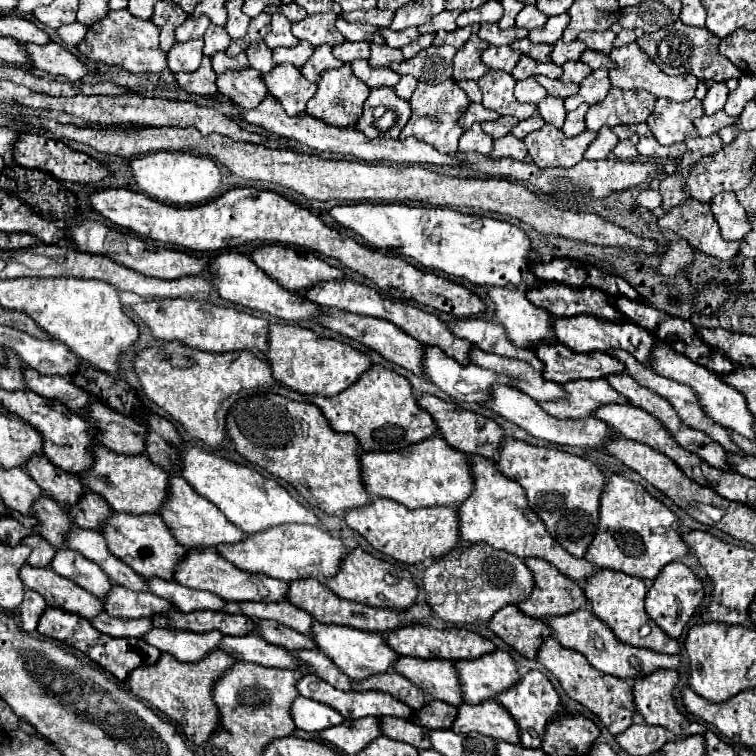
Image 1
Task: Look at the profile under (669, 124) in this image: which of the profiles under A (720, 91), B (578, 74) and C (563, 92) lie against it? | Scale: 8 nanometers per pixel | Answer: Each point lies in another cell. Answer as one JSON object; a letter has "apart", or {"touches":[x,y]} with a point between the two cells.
{"A":{"touches":[702,107]},"B":"apart","C":"apart"}

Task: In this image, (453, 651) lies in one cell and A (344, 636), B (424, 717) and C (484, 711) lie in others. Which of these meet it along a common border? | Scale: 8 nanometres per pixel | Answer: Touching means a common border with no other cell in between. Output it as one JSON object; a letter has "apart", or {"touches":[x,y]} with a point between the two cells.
{"A":{"touches":[390,646]},"B":"apart","C":"apart"}

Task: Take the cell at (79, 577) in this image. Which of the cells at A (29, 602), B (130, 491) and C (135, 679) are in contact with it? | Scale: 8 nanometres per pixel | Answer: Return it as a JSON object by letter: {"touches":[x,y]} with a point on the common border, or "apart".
{"A":"apart","B":"apart","C":"apart"}

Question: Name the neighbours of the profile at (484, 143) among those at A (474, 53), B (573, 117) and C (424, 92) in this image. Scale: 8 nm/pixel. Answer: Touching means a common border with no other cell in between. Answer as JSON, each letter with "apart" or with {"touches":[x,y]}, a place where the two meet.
{"A":"apart","B":"apart","C":{"touches":[458,140]}}

